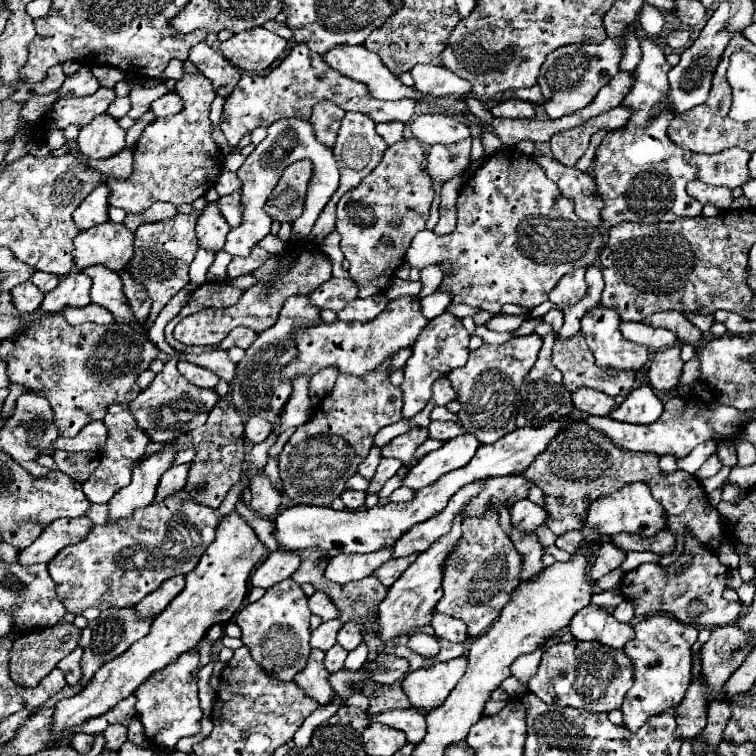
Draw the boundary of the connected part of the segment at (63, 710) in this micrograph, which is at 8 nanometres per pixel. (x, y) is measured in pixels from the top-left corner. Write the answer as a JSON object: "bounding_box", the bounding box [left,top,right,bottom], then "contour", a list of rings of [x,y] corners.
{"bounding_box":[53,511,265,745],"contour":[[[237,511],[221,517],[217,525],[215,543],[211,543],[211,547],[207,547],[207,551],[203,553],[199,567],[195,567],[191,575],[185,575],[185,589],[153,619],[149,635],[133,643],[123,655],[101,665],[81,693],[69,699],[61,699],[57,703],[53,715],[53,731],[61,737],[59,745],[71,743],[75,735],[75,725],[81,725],[87,719],[107,713],[121,699],[133,695],[137,687],[145,683],[151,675],[171,665],[179,655],[191,651],[203,639],[211,625],[227,623],[241,609],[243,599],[247,595],[249,575],[263,553],[265,545],[259,541],[255,531],[241,519]]]}

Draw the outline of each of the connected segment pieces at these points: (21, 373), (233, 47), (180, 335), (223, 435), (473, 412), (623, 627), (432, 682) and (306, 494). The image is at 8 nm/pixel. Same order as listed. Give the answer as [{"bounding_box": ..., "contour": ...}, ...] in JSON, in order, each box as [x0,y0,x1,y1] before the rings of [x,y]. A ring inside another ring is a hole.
[{"bounding_box":[7,313,159,437],"contour":[[[47,313],[27,323],[23,331],[17,337],[13,337],[13,343],[15,343],[15,349],[7,357],[7,365],[9,365],[7,375],[11,383],[19,383],[27,391],[41,393],[43,397],[49,399],[53,409],[53,421],[61,437],[75,437],[87,423],[103,421],[109,405],[129,403],[133,395],[139,395],[141,389],[137,385],[137,377],[145,369],[149,369],[149,365],[159,355],[157,345],[149,341],[147,333],[137,331],[135,325],[81,323],[73,327],[63,319],[61,313]]]},{"bounding_box":[219,27,287,73],"contour":[[[255,27],[251,31],[243,31],[233,35],[231,39],[219,45],[221,53],[229,63],[239,69],[261,73],[285,51],[287,41],[265,27]]]},{"bounding_box":[175,243,331,345],"contour":[[[305,243],[305,245],[297,247],[295,265],[285,275],[277,275],[277,271],[275,271],[277,263],[279,263],[279,259],[273,255],[263,267],[259,267],[259,271],[253,271],[259,277],[259,283],[253,285],[251,289],[243,291],[243,299],[235,307],[229,307],[229,309],[209,308],[199,311],[197,315],[185,317],[175,327],[175,339],[185,345],[219,345],[229,335],[229,331],[235,327],[249,327],[255,333],[263,333],[265,329],[269,329],[277,323],[279,311],[287,297],[309,295],[317,285],[331,279],[331,261],[313,243]]]},{"bounding_box":[173,399,245,509],"contour":[[[221,399],[209,413],[209,419],[203,427],[189,431],[187,435],[181,435],[175,439],[173,449],[195,449],[195,459],[191,461],[189,477],[185,483],[185,491],[191,495],[191,499],[199,505],[207,505],[211,509],[217,509],[221,501],[225,499],[227,491],[241,479],[243,475],[243,463],[245,463],[245,435],[243,435],[243,417],[237,409],[233,409],[225,399]],[[207,481],[205,491],[197,491],[197,483]]]},{"bounding_box":[449,333,541,443],"contour":[[[531,333],[527,337],[513,337],[511,341],[501,343],[501,345],[485,343],[479,349],[469,353],[469,361],[463,367],[459,367],[457,371],[451,371],[449,381],[451,381],[451,385],[453,385],[455,393],[457,393],[457,401],[461,403],[461,411],[457,413],[457,417],[459,417],[461,425],[465,427],[465,431],[475,435],[477,441],[481,441],[481,443],[495,443],[503,435],[507,435],[507,433],[517,429],[515,417],[517,417],[517,411],[521,407],[519,389],[521,389],[521,383],[523,383],[525,375],[535,365],[539,349],[541,349],[541,337],[535,335],[535,333]]]},{"bounding_box":[569,605,635,649],"contour":[[[589,605],[579,611],[571,619],[569,631],[577,641],[597,641],[613,649],[623,649],[623,645],[635,637],[631,625],[619,623],[607,609],[599,605]]]},{"bounding_box":[401,657,467,709],"contour":[[[457,657],[449,663],[435,663],[429,669],[411,671],[401,687],[413,709],[435,709],[447,699],[465,669],[467,657]]]},{"bounding_box":[279,359,403,505],"contour":[[[387,359],[375,371],[371,371],[369,375],[363,375],[363,377],[341,373],[333,391],[329,395],[325,395],[321,399],[321,403],[313,409],[311,419],[305,425],[297,427],[297,431],[291,435],[291,439],[287,441],[287,445],[283,447],[283,451],[279,455],[279,473],[281,473],[283,487],[285,487],[285,493],[291,499],[291,503],[295,503],[295,505],[305,505],[305,503],[331,505],[331,501],[343,493],[347,479],[357,473],[357,465],[371,451],[375,433],[385,425],[401,421],[401,407],[403,407],[401,389],[389,381],[389,369],[391,369],[391,359]]]}]

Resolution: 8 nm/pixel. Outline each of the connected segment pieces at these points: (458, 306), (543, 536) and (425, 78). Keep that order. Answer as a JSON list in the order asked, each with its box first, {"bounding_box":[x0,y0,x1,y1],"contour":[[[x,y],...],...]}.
[{"bounding_box":[447,302,479,319],"contour":[[[451,302],[447,307],[447,311],[461,319],[466,316],[473,316],[476,312],[479,311],[479,308],[474,308],[463,303]]]},{"bounding_box":[535,527,557,547],"contour":[[[539,527],[539,531],[535,531],[535,535],[537,535],[537,539],[539,539],[539,543],[541,543],[543,547],[553,547],[553,545],[555,545],[557,535],[555,535],[551,529]]]},{"bounding_box":[411,65,471,97],"contour":[[[417,65],[411,69],[411,75],[415,79],[415,87],[433,97],[447,95],[447,93],[455,93],[455,95],[463,97],[463,95],[467,95],[467,91],[471,91],[471,85],[465,79],[457,77],[455,73],[451,73],[445,67]]]}]

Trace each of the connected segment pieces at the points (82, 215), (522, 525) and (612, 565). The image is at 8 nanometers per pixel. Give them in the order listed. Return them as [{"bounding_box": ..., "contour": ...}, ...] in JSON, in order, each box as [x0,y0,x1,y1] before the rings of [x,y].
[{"bounding_box":[73,183,111,229],"contour":[[[103,183],[97,189],[93,189],[87,195],[87,199],[77,207],[73,219],[81,229],[89,229],[89,227],[95,227],[95,225],[109,221],[109,217],[107,217],[109,193],[111,193],[109,187]]]},{"bounding_box":[511,499,547,533],"contour":[[[523,499],[515,503],[515,507],[511,507],[511,523],[521,533],[533,533],[539,525],[543,525],[545,519],[547,519],[545,509],[541,509],[529,499]]]},{"bounding_box":[591,541,625,581],"contour":[[[611,541],[601,543],[601,547],[597,551],[597,557],[595,557],[595,563],[591,565],[591,579],[593,581],[601,579],[609,571],[621,567],[623,561],[625,561],[625,551],[623,549],[615,547]]]}]

